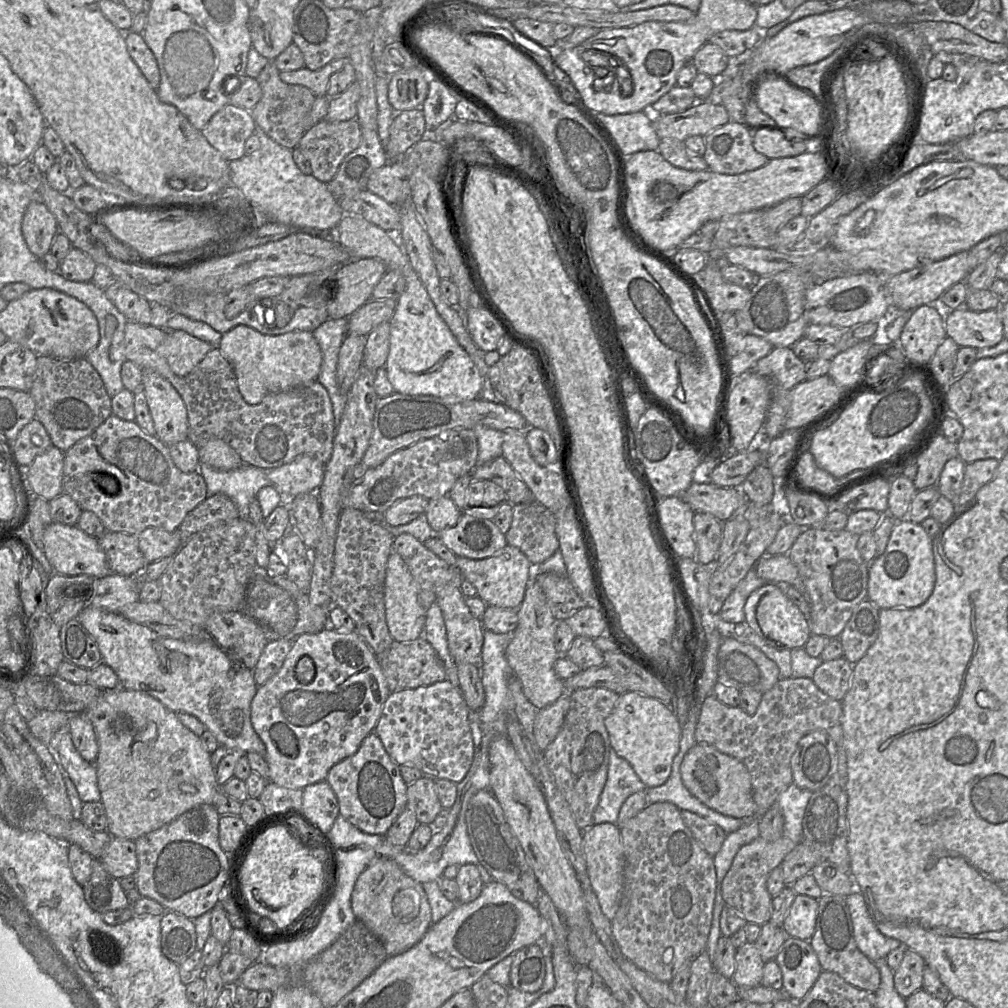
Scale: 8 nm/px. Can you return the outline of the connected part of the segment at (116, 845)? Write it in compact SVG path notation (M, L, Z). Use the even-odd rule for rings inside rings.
M112 837L100 861L114 878L134 875L138 868L135 843L133 840Z

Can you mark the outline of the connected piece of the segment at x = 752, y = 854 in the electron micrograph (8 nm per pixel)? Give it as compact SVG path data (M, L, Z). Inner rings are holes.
M785 835L774 842L768 842L759 836L742 846L722 881L721 892L725 905L735 909L748 923L762 926L771 921L774 925L782 927L797 894L792 886L786 886L780 894L772 897L767 890L767 879L795 846L796 844Z

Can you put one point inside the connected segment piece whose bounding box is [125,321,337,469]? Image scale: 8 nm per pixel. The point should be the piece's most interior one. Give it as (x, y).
(284, 426)

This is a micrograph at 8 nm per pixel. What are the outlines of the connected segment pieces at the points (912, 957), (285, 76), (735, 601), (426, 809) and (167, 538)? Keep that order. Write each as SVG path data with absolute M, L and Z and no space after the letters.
M906 949L899 967L894 971L894 986L897 992L908 998L923 987L924 959L915 951Z
M349 58L334 59L319 70L312 71L306 67L294 71L280 72L280 79L287 84L302 85L316 96L327 95L330 76L339 71Z
M755 567L750 569L724 602L719 618L727 623L746 625L744 606L750 594L768 582L759 577Z
M425 776L421 777L414 783L409 784L407 786L406 795L407 807L414 812L419 824L432 824L437 815L443 809L435 789L434 780L431 780L430 778L427 778Z
M149 527L137 535L139 549L147 563L173 557L181 548L178 531L168 532L157 527Z

